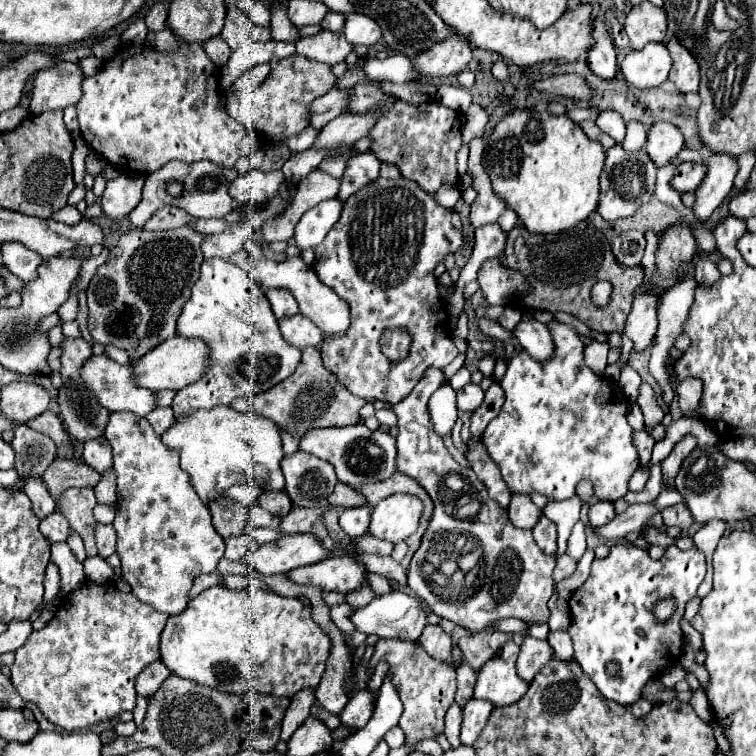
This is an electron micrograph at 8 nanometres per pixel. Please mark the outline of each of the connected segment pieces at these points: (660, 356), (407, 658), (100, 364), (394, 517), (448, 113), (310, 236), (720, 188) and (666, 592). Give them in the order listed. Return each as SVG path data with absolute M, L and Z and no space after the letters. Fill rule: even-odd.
M688 275L684 281L680 281L676 287L668 289L668 295L662 295L660 301L660 325L656 333L656 343L652 347L652 359L650 359L650 373L654 375L656 381L660 381L664 389L664 403L670 405L674 397L672 389L672 379L668 375L668 363L670 359L670 349L674 337L682 333L684 319L688 319L688 309L692 305L692 295L694 287L698 283L694 281L692 275Z
M380 639L376 643L372 665L376 665L380 659L386 661L394 671L392 683L400 689L400 699L404 701L404 715L400 717L398 725L406 733L406 745L410 747L420 739L442 733L446 709L454 703L456 671L450 665L432 659L422 647L418 647L418 643L408 643L400 639Z
M92 355L92 359L88 359L88 363L80 369L80 373L82 373L82 379L88 385L88 389L92 389L92 393L98 397L100 405L106 407L108 411L130 411L138 417L146 417L148 413L152 413L158 407L156 393L148 391L144 387L138 387L138 383L132 377L130 365L120 365L106 355L102 355L102 357Z
M408 493L390 495L374 507L370 535L392 543L406 541L418 529L422 511L424 505L414 495Z
M398 99L392 111L388 111L388 115L376 123L370 137L374 139L374 149L378 151L380 161L394 163L406 179L416 181L426 193L434 195L442 183L458 181L456 153L462 145L460 125L460 115L438 101L428 101L412 107Z
M336 197L308 209L296 225L294 233L296 245L300 249L314 249L318 243L322 243L326 233L340 219L340 211L342 211L342 201Z
M710 155L706 159L706 167L708 175L696 191L696 205L692 209L700 221L706 221L712 211L724 201L724 197L732 189L732 181L738 171L736 159L732 159L730 155Z
M612 545L608 557L594 559L588 579L568 601L568 633L572 637L576 663L606 701L630 707L642 697L642 691L652 677L660 675L664 667L674 667L684 647L680 619L686 603L696 597L704 573L706 563L702 553L696 549L680 551L674 545L668 547L658 561L652 561L644 549L634 545ZM664 597L674 597L678 609L670 623L658 625L654 623L650 609Z

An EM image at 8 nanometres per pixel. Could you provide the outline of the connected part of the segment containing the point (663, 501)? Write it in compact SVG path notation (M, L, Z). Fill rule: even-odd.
M674 489L662 490L662 492L656 497L656 509L662 511L664 507L668 505L674 505L674 503L685 503L684 498L680 495L679 491Z

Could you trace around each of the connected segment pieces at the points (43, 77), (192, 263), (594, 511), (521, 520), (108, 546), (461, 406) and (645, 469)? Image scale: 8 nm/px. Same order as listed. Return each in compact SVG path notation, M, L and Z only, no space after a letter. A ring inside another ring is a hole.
M62 61L48 71L38 71L34 75L30 113L36 115L76 105L80 101L82 79L82 69L70 61Z
M192 225L172 229L172 231L156 231L148 233L144 229L132 229L124 233L118 245L112 249L110 259L96 271L86 293L88 293L88 329L96 343L114 345L128 353L130 363L144 357L148 351L158 347L162 341L176 337L176 323L184 303L190 297L194 283L200 277L200 265L204 261L202 241L206 233L198 233Z
M598 501L590 507L588 511L588 517L590 517L590 525L592 527L602 527L606 523L610 523L614 517L616 517L616 511L614 511L614 505L608 503L608 501Z
M512 495L508 519L512 519L512 525L518 529L532 529L540 519L540 509L528 499L528 495Z
M96 525L96 547L98 547L98 555L102 559L108 559L110 555L116 553L116 531L112 529L112 525Z
M468 383L456 393L456 407L458 411L474 411L482 403L482 399L484 399L484 391L478 385Z
M642 465L642 467L632 475L632 479L630 479L630 483L628 483L629 490L642 491L648 479L650 479L650 465Z

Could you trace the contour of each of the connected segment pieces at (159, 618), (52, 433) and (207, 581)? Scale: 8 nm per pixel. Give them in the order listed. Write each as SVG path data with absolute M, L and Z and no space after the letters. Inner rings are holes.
M82 583L60 603L54 619L42 631L34 631L28 643L16 651L16 661L10 667L10 679L26 701L36 703L44 717L64 731L86 729L90 725L110 721L118 713L134 709L134 679L146 665L160 657L158 643L166 619L166 615L152 611L152 607L140 603L132 593L122 593L114 583Z
M46 411L46 413L38 415L38 417L34 417L32 421L28 421L26 425L28 425L30 429L34 429L34 431L40 431L40 433L48 435L48 437L56 443L58 457L62 457L62 459L72 457L72 455L70 455L70 439L68 439L68 433L64 431L62 421L60 421L60 417L58 417L56 413Z
M212 573L212 575L200 575L200 577L194 581L194 587L190 589L188 597L194 599L194 597L200 595L204 589L214 587L214 585L218 585L218 583L220 583L220 575L218 575L218 573Z

